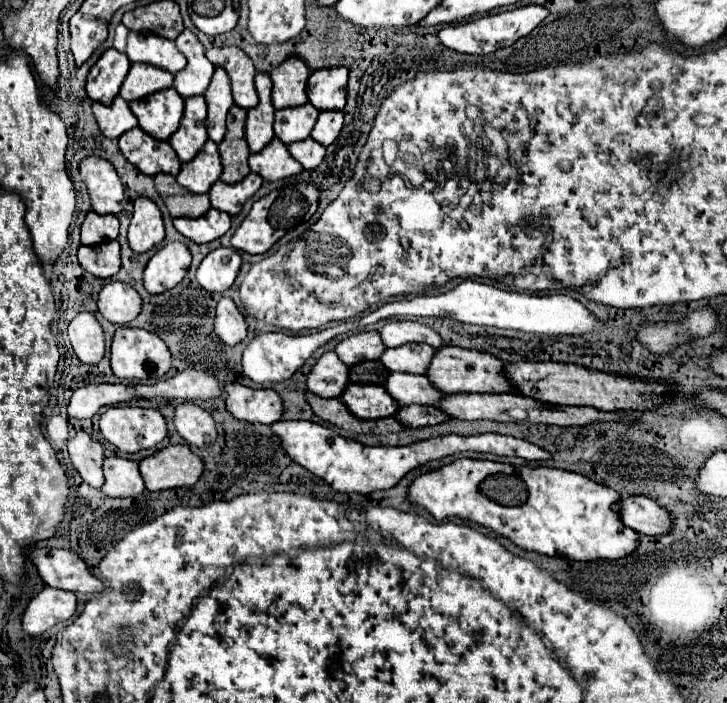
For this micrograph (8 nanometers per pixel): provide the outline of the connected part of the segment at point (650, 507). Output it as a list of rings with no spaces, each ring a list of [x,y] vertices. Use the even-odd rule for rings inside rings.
[[[646,496],[620,498],[618,514],[622,524],[630,526],[638,534],[660,536],[660,534],[666,534],[672,526],[668,512]]]

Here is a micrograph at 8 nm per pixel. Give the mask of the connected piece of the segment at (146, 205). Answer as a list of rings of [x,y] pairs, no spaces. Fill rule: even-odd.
[[[150,198],[134,200],[134,214],[128,228],[130,248],[138,254],[158,246],[164,240],[164,224],[158,206]]]

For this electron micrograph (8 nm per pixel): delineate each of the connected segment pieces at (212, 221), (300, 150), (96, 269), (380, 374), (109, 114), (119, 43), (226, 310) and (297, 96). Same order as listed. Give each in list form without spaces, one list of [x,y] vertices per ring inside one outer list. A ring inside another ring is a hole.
[[[210,208],[200,218],[176,218],[174,228],[192,242],[208,244],[208,242],[212,242],[228,232],[230,216],[226,212]]]
[[[306,138],[302,142],[294,142],[288,146],[290,154],[306,168],[306,170],[314,170],[316,166],[320,166],[320,162],[326,156],[326,148],[322,144],[318,144],[312,138]]]
[[[118,242],[80,246],[78,262],[88,274],[98,276],[98,278],[110,278],[120,268],[120,246]]]
[[[380,360],[362,362],[356,366],[350,366],[350,382],[354,384],[382,384],[388,376],[388,370]]]
[[[116,96],[110,106],[94,102],[92,112],[94,112],[96,122],[100,126],[100,132],[106,138],[120,138],[124,132],[138,126],[136,116],[128,108],[128,102],[124,102],[120,96]]]
[[[120,24],[118,28],[116,28],[116,36],[114,36],[114,48],[118,50],[118,52],[124,52],[124,48],[126,48],[126,38],[128,38],[128,28],[124,26],[124,24]]]
[[[220,298],[216,306],[214,334],[228,346],[236,346],[246,336],[246,320],[230,298]]]
[[[288,58],[280,66],[270,72],[272,78],[272,102],[276,110],[296,108],[308,102],[306,82],[308,82],[308,66],[300,58]]]

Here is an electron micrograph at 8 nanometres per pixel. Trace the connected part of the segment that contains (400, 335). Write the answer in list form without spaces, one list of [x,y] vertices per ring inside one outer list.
[[[392,320],[380,328],[380,336],[388,348],[396,348],[408,342],[426,342],[434,348],[444,346],[442,338],[432,328],[416,320]]]

